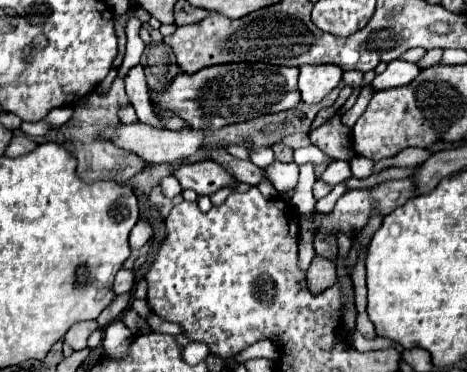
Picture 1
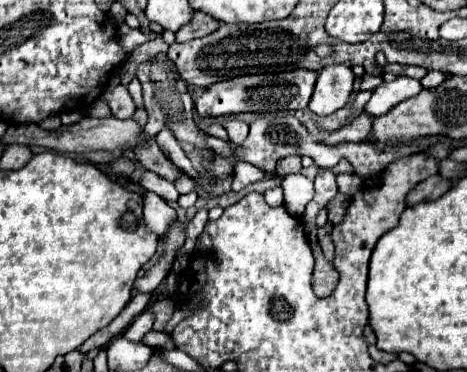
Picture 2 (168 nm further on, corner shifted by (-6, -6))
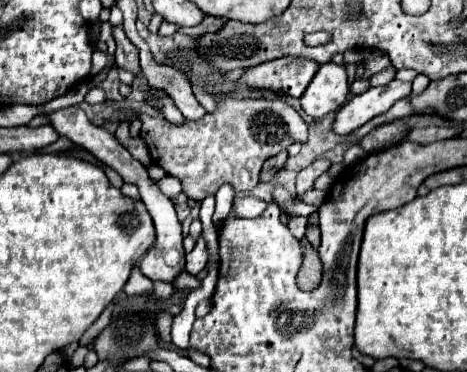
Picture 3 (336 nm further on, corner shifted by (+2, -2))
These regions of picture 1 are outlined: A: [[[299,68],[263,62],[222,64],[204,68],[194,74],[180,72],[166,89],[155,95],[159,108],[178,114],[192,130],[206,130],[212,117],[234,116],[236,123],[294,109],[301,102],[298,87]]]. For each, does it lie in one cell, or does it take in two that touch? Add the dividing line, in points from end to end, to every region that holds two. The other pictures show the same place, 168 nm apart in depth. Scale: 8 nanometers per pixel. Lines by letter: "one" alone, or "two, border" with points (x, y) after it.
A: one

